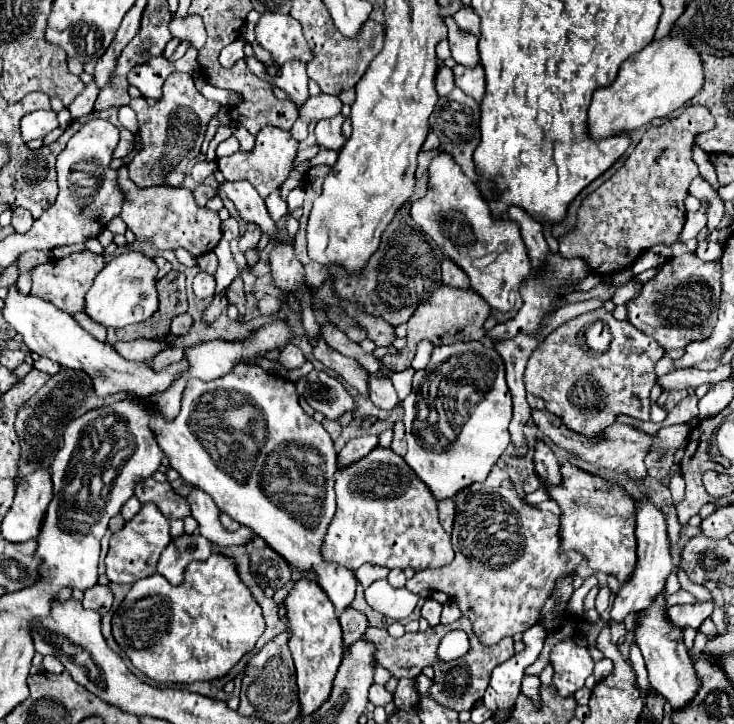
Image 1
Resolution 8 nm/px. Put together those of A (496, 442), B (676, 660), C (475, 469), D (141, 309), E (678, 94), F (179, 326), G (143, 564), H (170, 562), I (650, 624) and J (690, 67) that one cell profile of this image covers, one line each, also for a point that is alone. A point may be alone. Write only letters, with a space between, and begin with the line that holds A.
A C
B I
D
E J
F
G
H

